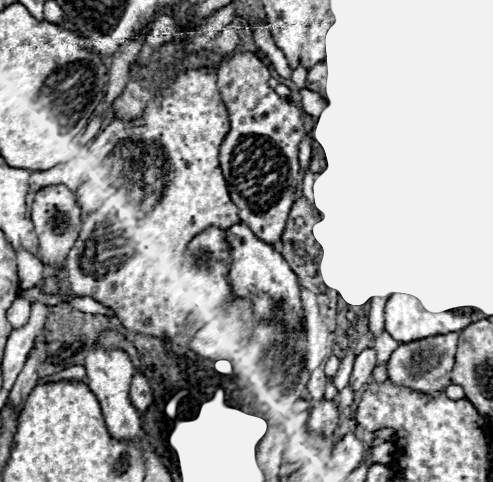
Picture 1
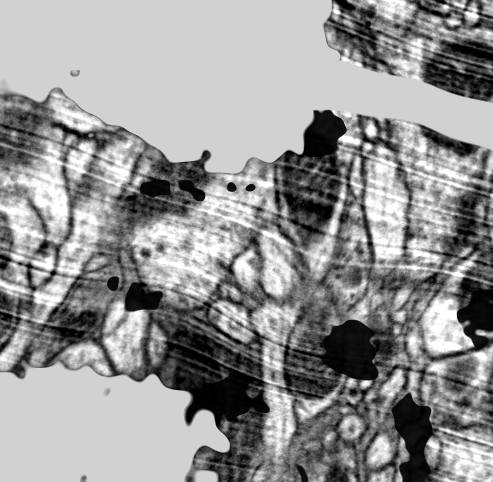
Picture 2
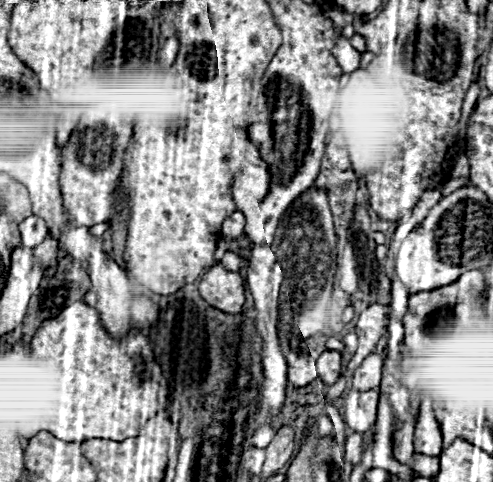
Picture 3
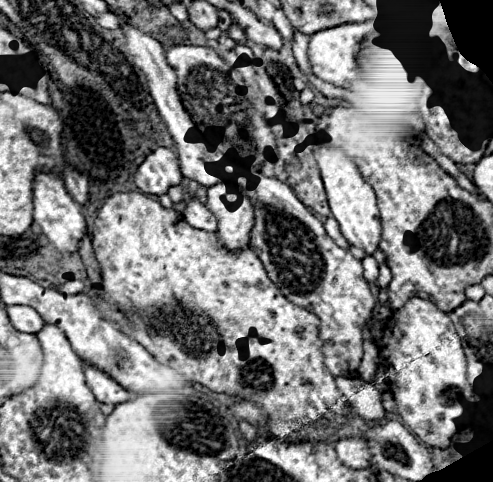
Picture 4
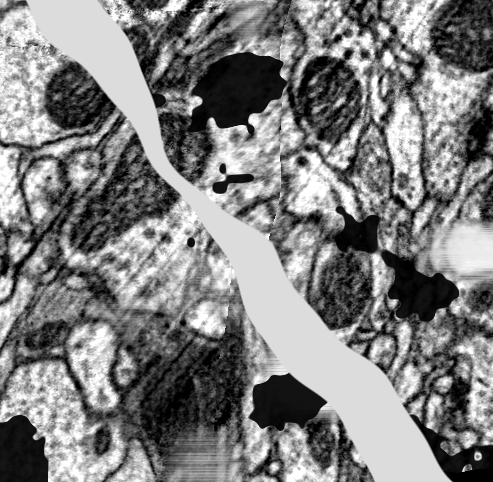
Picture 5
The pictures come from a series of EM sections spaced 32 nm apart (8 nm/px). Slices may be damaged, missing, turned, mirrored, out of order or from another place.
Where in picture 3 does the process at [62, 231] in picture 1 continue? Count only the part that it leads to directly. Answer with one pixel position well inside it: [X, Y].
[67, 122]

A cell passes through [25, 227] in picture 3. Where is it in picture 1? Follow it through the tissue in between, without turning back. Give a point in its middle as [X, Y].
[18, 315]

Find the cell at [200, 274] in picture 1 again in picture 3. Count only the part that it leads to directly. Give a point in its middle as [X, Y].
[233, 227]

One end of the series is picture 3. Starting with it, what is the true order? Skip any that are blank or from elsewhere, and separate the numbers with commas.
3, 4, 2, 5, 1

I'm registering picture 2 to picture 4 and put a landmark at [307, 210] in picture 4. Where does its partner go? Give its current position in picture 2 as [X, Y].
[342, 218]

